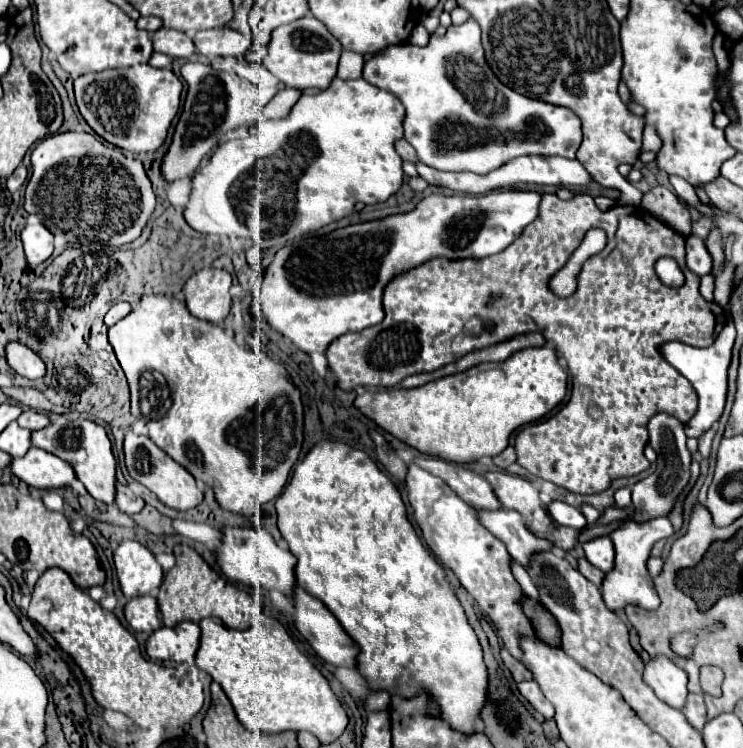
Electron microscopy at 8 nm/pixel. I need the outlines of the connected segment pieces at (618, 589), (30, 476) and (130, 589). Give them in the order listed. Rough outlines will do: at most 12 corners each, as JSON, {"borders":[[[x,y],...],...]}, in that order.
{"borders":[[[667,517],[611,531],[615,567],[605,575],[603,601],[657,609],[647,573],[651,547],[673,535]],[[37,447],[7,469],[37,489],[75,479],[63,459]],[[139,541],[113,553],[127,599],[157,595],[163,569]]]}

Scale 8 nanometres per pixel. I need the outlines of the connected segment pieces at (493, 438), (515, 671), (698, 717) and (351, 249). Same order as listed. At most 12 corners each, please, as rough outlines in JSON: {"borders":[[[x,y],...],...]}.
{"borders":[[[523,349],[355,407],[417,451],[499,455],[567,373]],[[501,649],[501,659],[513,679],[533,679],[523,663],[515,661],[507,649]],[[689,693],[681,713],[701,731],[707,715],[703,695]],[[429,195],[287,243],[255,301],[305,353],[433,257],[501,253],[541,195]]]}

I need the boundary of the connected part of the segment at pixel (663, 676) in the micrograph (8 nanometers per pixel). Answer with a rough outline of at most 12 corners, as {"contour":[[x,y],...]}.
{"contour":[[669,657],[645,663],[645,683],[679,709],[687,697],[687,673]]}

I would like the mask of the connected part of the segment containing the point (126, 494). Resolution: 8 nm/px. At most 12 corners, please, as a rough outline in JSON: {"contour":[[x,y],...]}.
{"contour":[[117,475],[115,503],[123,513],[135,515],[145,505]]}

